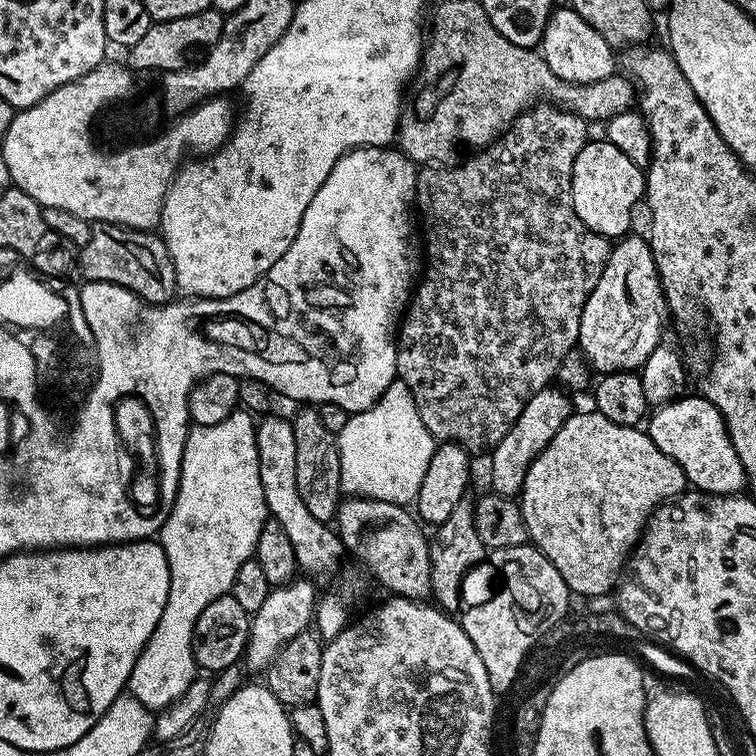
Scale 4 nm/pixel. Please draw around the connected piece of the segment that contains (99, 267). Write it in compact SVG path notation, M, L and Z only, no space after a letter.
M97 223L90 234L90 242L79 249L78 255L85 281L114 282L139 296L148 306L173 303L175 296L172 295L177 295L174 262L163 239L155 231Z

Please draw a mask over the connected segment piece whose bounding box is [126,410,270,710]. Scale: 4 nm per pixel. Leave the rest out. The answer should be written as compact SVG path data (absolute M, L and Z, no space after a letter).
M237 410L230 414L230 418L222 418L222 422L214 422L214 426L197 424L188 429L188 437L184 443L184 457L182 458L182 466L180 467L180 485L176 491L174 506L158 533L158 542L162 546L162 550L166 554L166 562L170 566L170 594L164 601L162 618L158 618L158 626L154 626L154 634L150 634L150 638L138 658L138 662L134 662L134 670L130 674L126 685L127 691L134 698L138 698L138 702L142 702L142 706L146 706L150 710L161 710L170 707L176 700L182 697L182 694L186 693L186 688L190 686L192 680L197 678L198 657L192 649L194 626L198 622L202 610L206 610L206 606L210 606L210 602L214 602L218 597L231 593L234 574L238 574L238 570L242 567L242 562L246 562L255 557L258 538L262 534L262 526L270 518L268 515L268 507L266 506L266 498L262 494L262 478L258 474L256 426L257 421L254 419L253 413Z

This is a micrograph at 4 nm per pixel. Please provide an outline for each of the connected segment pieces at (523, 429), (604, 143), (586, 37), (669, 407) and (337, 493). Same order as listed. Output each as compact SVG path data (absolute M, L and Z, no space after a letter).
M549 386L538 390L538 394L534 394L534 398L530 398L530 402L524 404L522 414L518 414L518 422L510 426L506 438L502 438L502 442L498 442L490 453L492 459L490 488L493 493L511 498L519 497L526 482L526 470L530 470L534 458L538 458L538 454L542 454L542 450L550 446L554 434L558 434L558 430L562 430L564 423L574 414L574 407L572 408L568 399L570 396L567 391Z
M606 138L589 139L588 143L574 158L574 174L572 175L572 197L574 210L578 218L590 230L609 238L620 238L629 231L632 224L632 211L636 203L643 201L646 196L646 176L640 167L618 146L614 146Z
M570 6L557 7L553 11L544 31L542 55L546 66L550 66L550 70L554 70L558 78L575 84L598 82L613 75L618 68L617 57L616 60L612 57L614 55L612 45L608 44L606 38L602 38L602 34L598 34L598 30L594 30L594 26L590 26L590 22L582 19Z
M685 394L679 400L659 405L647 417L646 431L666 458L674 458L682 466L682 474L695 491L715 496L734 496L745 491L748 479L734 451L734 442L730 442L722 414L705 396Z
M300 406L296 416L291 417L292 429L294 430L294 447L296 471L298 477L298 498L302 498L302 506L314 514L314 518L325 522L336 519L336 511L340 508L342 489L342 466L338 454L337 433L326 430L322 426L320 409L316 406Z

